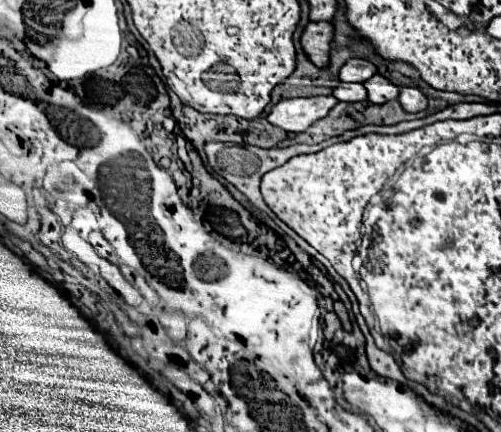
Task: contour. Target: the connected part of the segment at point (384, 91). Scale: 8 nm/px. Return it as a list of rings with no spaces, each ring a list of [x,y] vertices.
[[[372,75],[366,83],[364,83],[364,87],[366,87],[366,91],[368,91],[368,101],[370,103],[374,103],[374,105],[382,105],[382,103],[386,103],[386,101],[392,101],[392,99],[396,99],[396,95],[400,93],[400,87],[396,87],[396,85],[392,85],[386,77],[382,77],[382,75]]]

